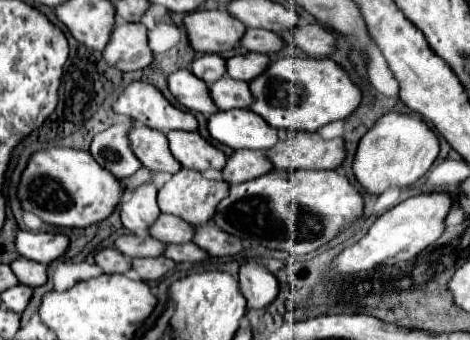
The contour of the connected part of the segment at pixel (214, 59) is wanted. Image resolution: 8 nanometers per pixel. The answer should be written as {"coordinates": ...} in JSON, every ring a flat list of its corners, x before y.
{"coordinates":[[206,54,192,62,192,72,208,84,214,84,226,74,226,60,218,54]]}

